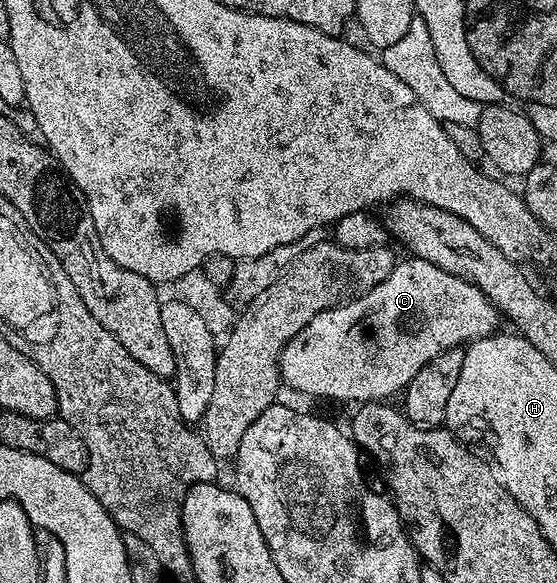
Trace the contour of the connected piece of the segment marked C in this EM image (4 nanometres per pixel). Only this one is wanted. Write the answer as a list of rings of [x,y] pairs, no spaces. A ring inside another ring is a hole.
[[[409,256],[407,260],[397,260],[394,271],[390,271],[390,275],[386,275],[386,279],[382,279],[382,283],[378,283],[378,287],[374,287],[369,293],[364,293],[360,297],[352,298],[351,301],[345,301],[342,305],[335,305],[332,309],[314,315],[314,319],[310,319],[308,326],[298,331],[298,335],[294,335],[294,339],[286,343],[280,356],[280,380],[287,388],[289,385],[290,388],[297,389],[300,393],[309,393],[312,397],[329,397],[332,401],[380,403],[385,399],[392,399],[388,397],[394,396],[396,392],[397,396],[407,389],[410,379],[414,379],[414,375],[418,375],[418,371],[422,371],[422,367],[426,367],[426,363],[430,363],[430,359],[434,359],[442,351],[477,341],[479,337],[491,337],[497,332],[497,309],[490,303],[490,299],[486,299],[484,292],[473,281],[467,281],[458,275],[450,275],[450,271],[442,271],[442,267],[434,267],[434,263],[426,263],[421,257]]]

